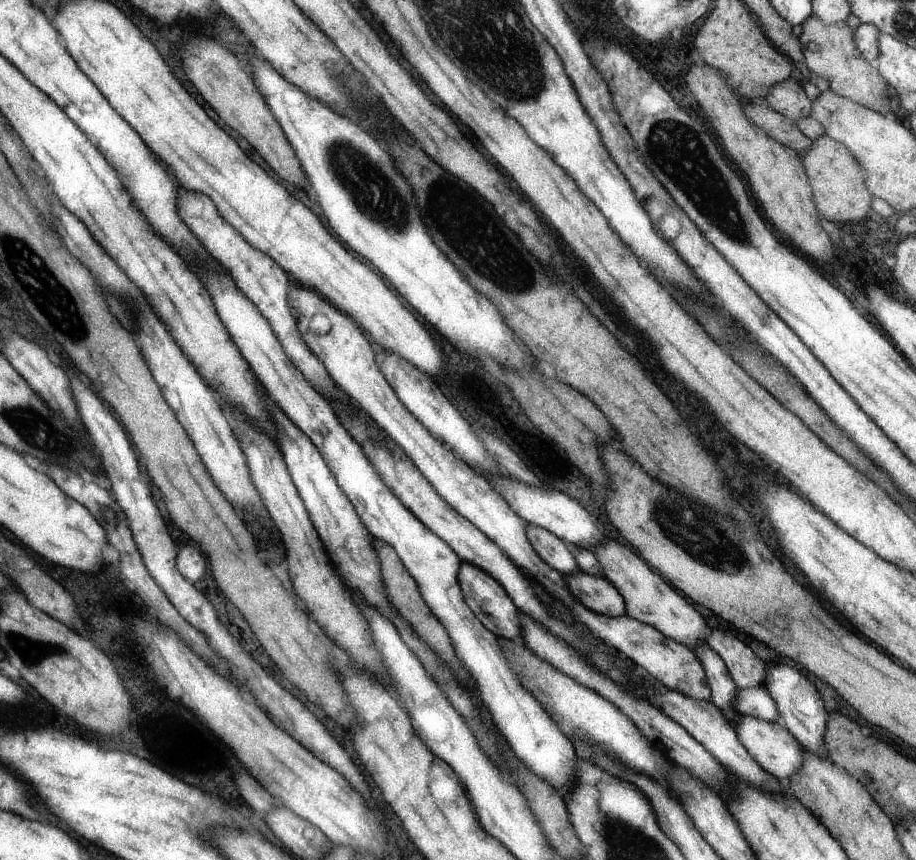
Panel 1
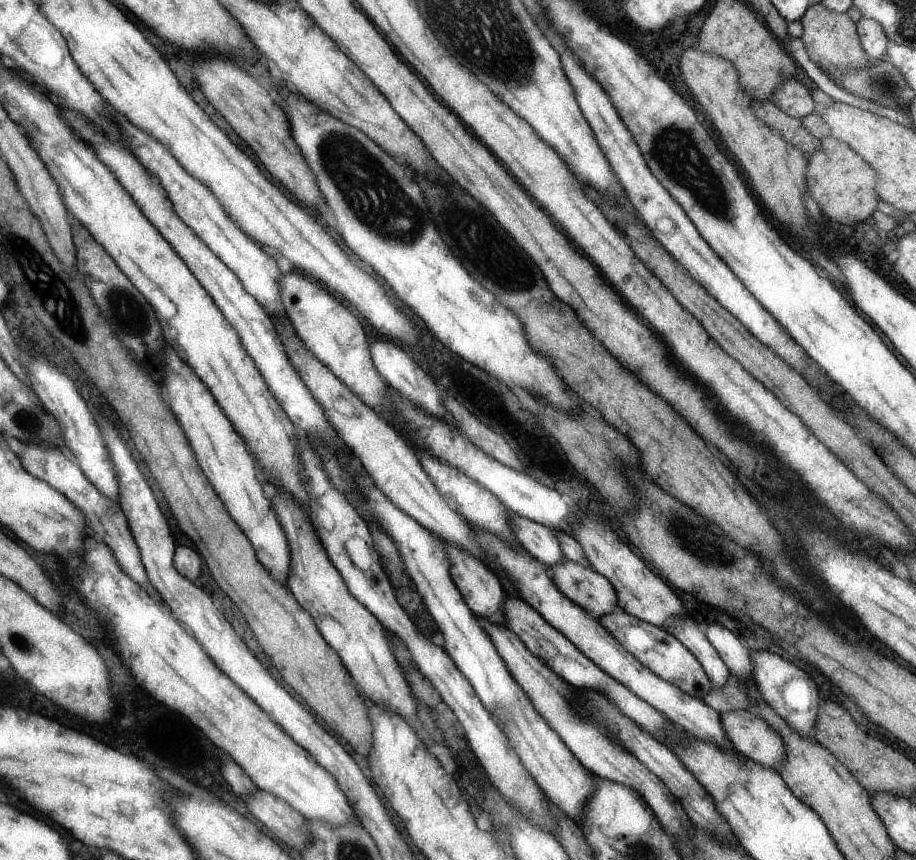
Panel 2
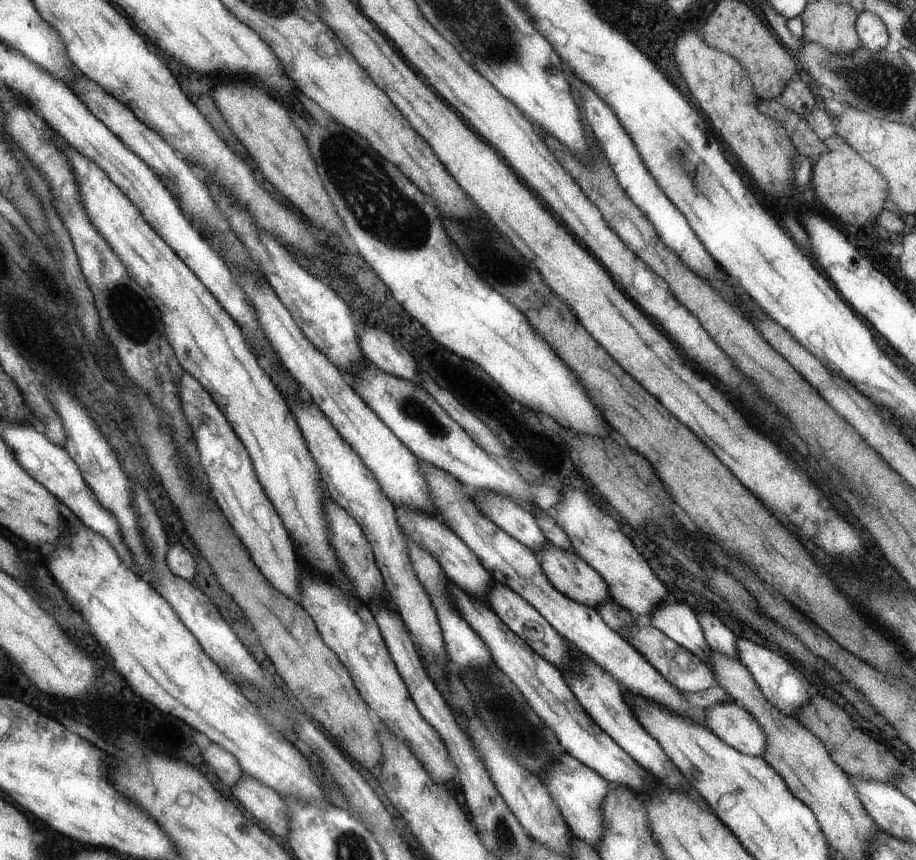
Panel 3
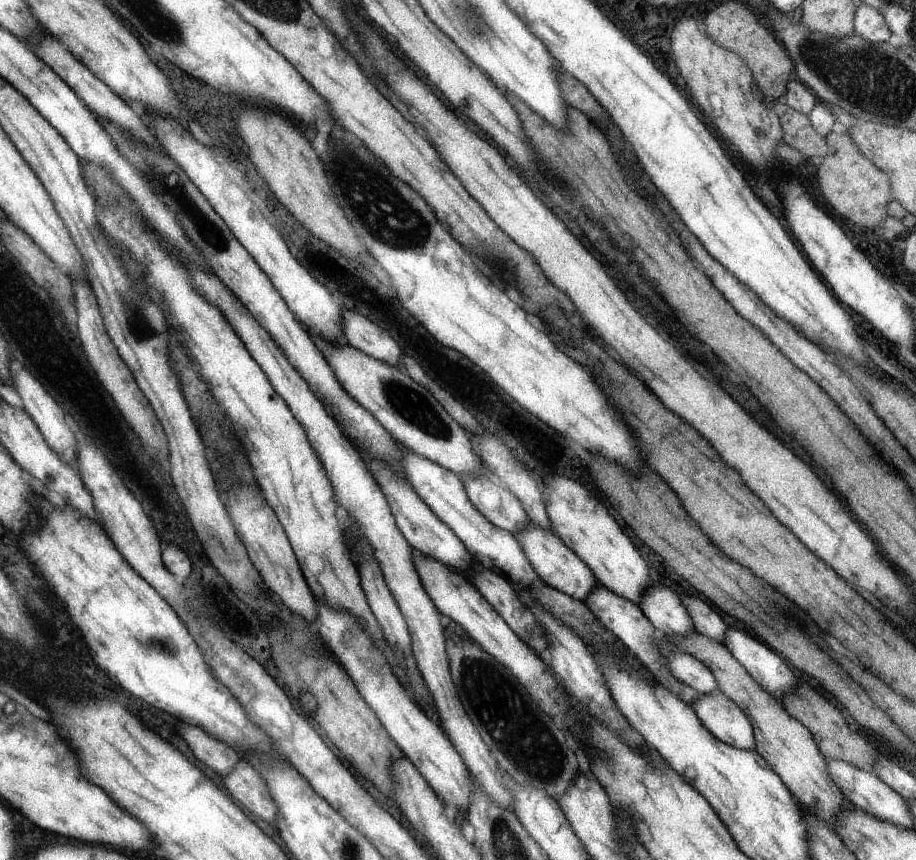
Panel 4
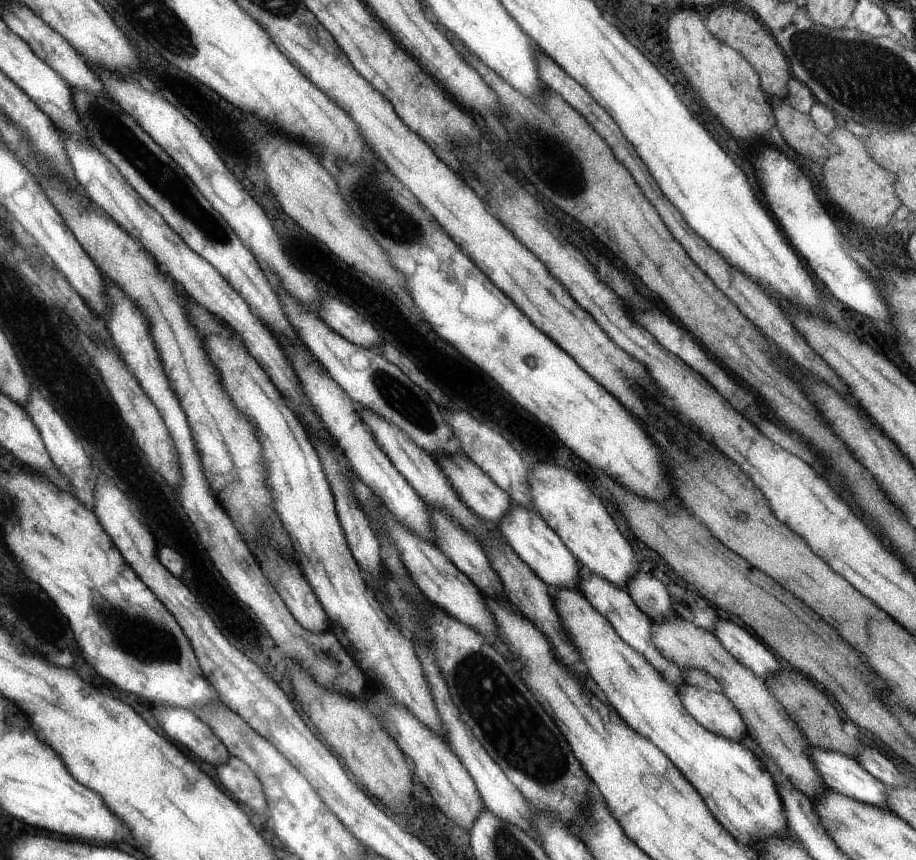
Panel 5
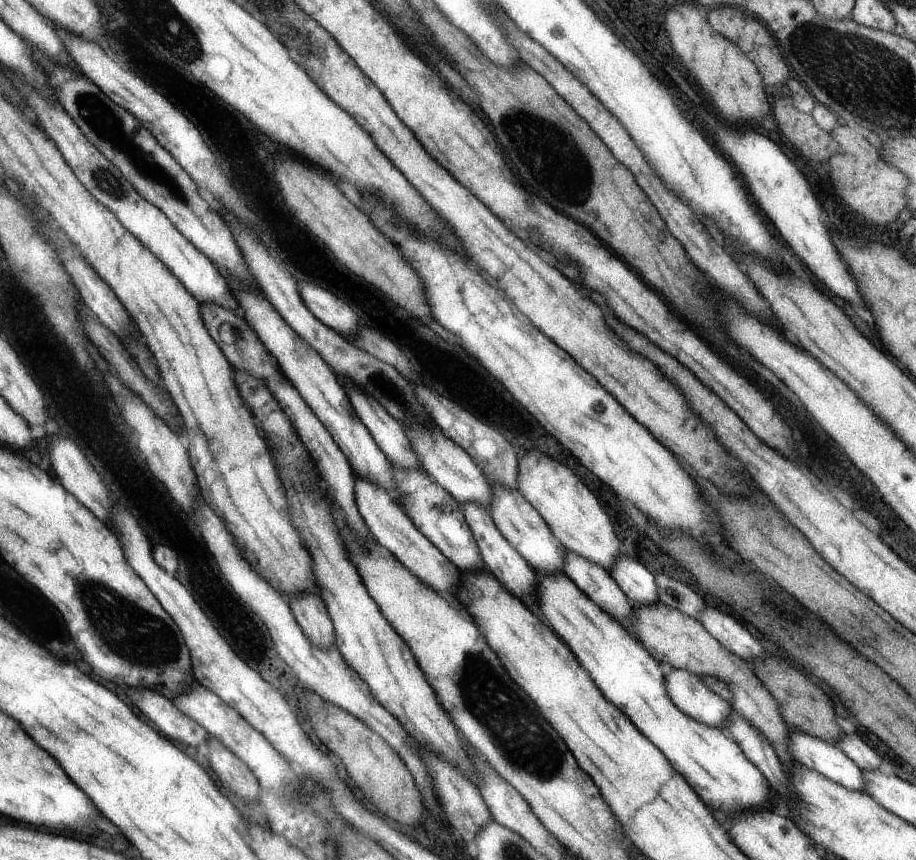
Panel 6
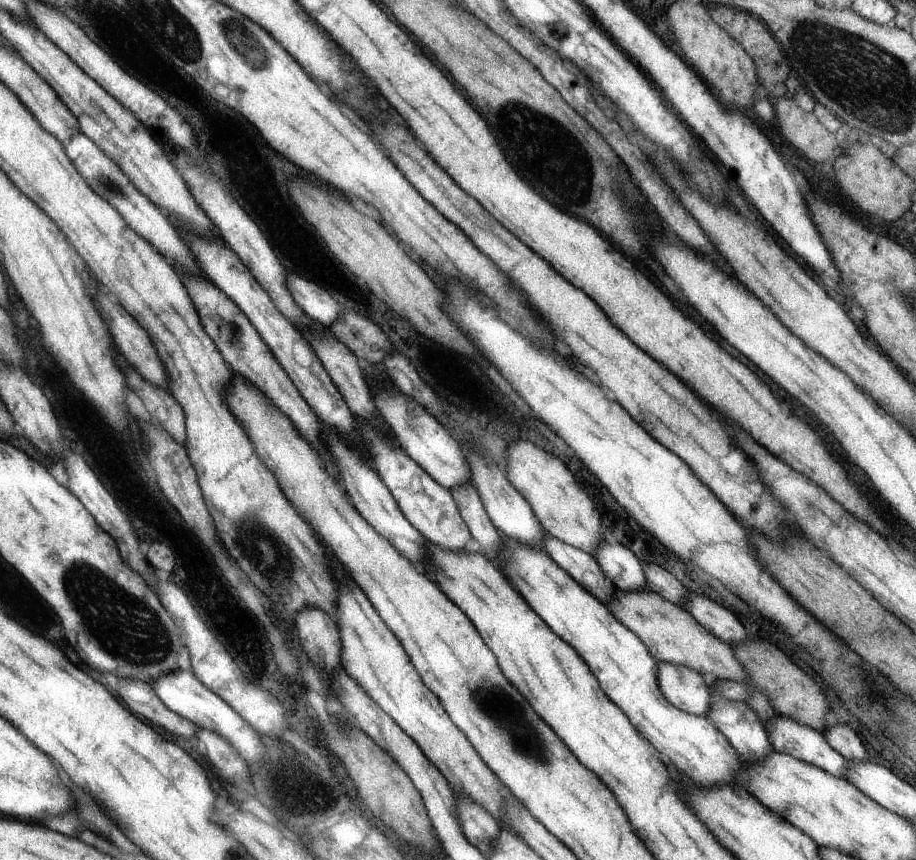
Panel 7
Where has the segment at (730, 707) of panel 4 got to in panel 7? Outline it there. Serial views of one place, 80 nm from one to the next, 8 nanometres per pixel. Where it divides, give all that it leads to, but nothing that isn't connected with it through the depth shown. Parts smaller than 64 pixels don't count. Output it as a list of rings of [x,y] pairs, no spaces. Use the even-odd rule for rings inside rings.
[[[657,661],[657,685],[675,707],[704,717],[710,706],[711,692],[697,670],[666,661]]]

